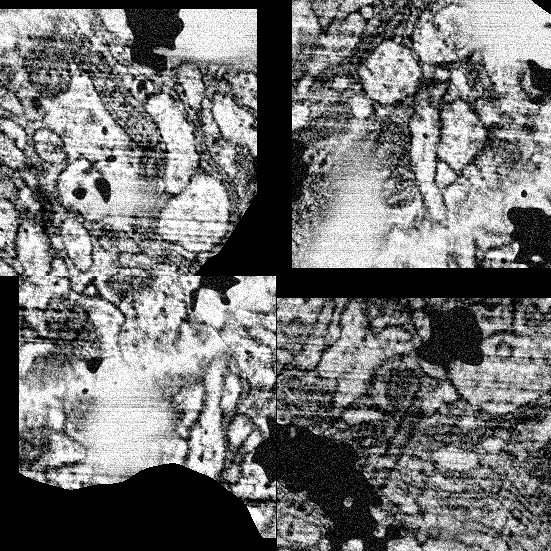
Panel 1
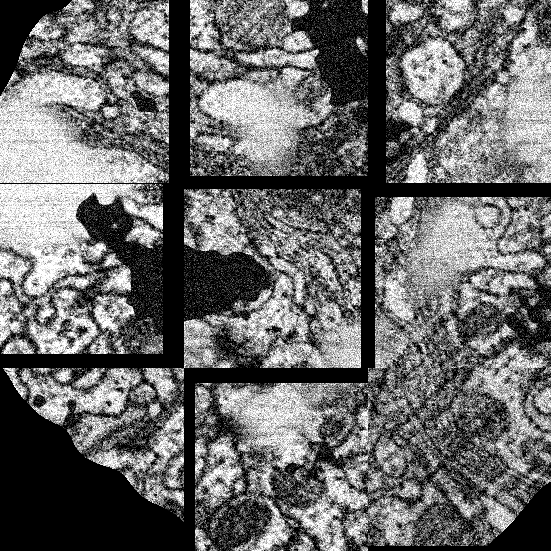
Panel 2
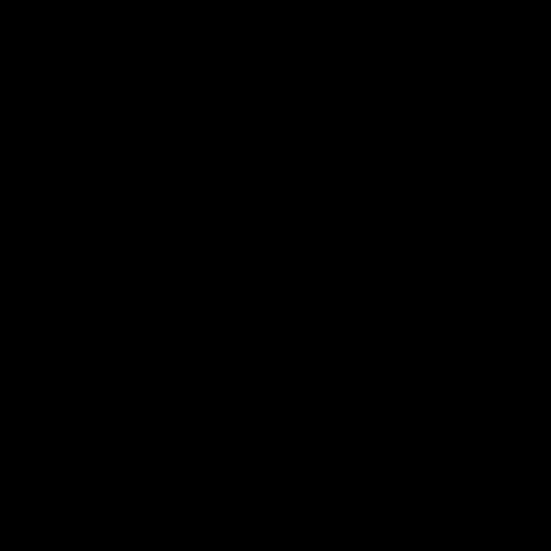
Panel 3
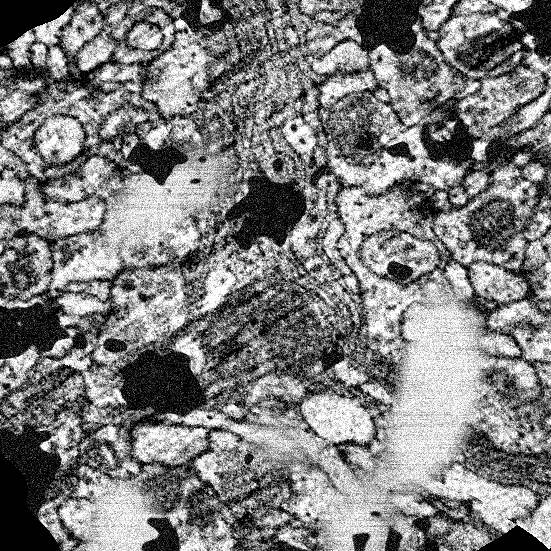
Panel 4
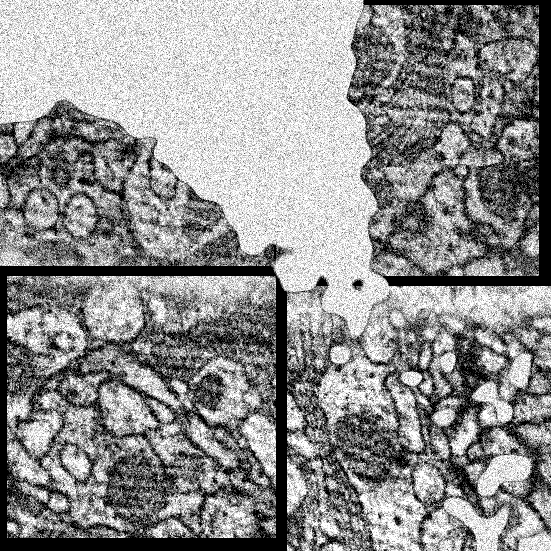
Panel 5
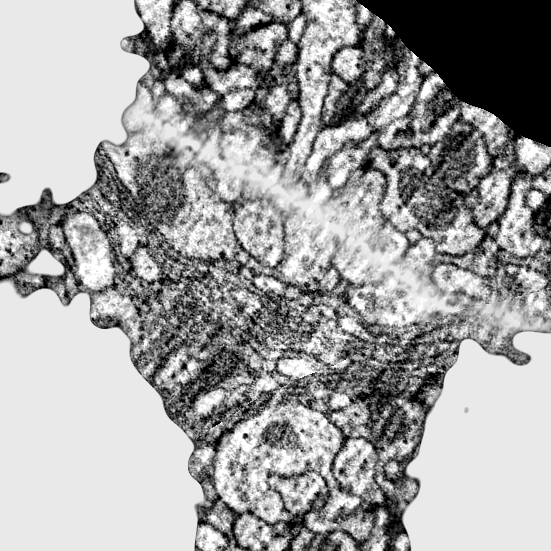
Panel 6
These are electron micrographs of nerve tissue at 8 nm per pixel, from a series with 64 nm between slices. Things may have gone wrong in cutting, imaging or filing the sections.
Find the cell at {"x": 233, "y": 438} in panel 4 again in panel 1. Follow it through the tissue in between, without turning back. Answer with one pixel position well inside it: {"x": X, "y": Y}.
{"x": 445, "y": 174}

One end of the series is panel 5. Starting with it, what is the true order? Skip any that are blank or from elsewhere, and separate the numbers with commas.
5, 6, 1, 2, 4

